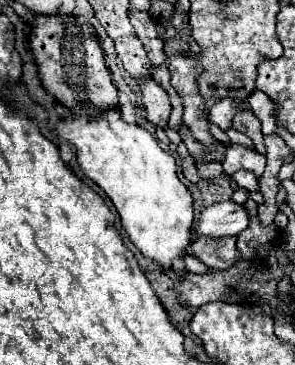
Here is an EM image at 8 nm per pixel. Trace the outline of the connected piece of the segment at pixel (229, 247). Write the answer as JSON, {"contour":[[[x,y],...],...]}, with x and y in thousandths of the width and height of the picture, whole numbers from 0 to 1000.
{"contour":[[[675,652],[647,668],[647,696],[708,734],[769,734],[803,712],[797,652]]]}

